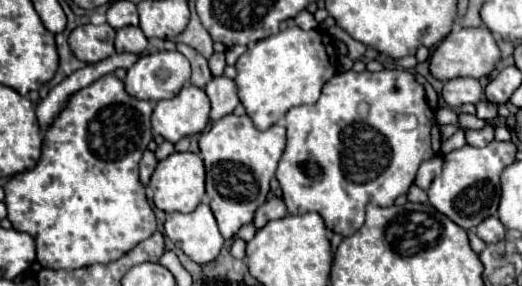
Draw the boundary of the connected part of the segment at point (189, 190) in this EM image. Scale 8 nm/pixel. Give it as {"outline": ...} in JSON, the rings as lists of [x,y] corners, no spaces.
{"outline":[[[173,152],[161,160],[151,176],[149,188],[153,190],[153,204],[163,212],[193,212],[205,194],[205,166],[201,156],[193,152]]]}

